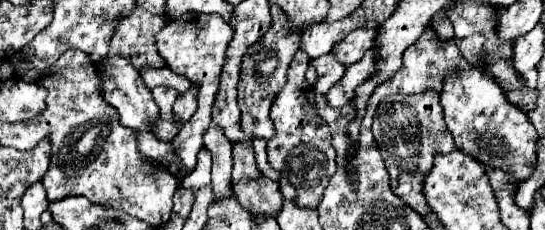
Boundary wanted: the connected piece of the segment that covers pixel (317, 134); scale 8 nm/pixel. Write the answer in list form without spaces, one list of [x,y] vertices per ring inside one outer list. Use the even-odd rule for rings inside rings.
[[[298,51],[294,61],[290,63],[286,87],[272,103],[270,117],[274,121],[276,135],[272,137],[272,141],[268,141],[266,151],[270,167],[280,173],[278,183],[284,199],[296,203],[298,207],[316,209],[322,201],[322,191],[336,171],[336,151],[332,149],[330,129],[326,121],[320,121],[320,117],[312,113],[312,93],[308,93],[308,83],[304,81],[308,59],[310,57],[304,51]]]

